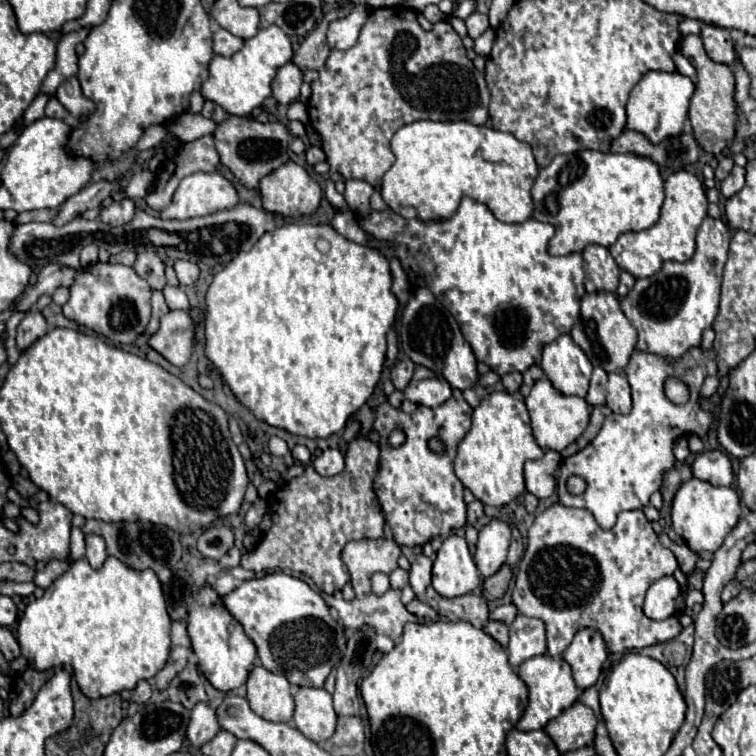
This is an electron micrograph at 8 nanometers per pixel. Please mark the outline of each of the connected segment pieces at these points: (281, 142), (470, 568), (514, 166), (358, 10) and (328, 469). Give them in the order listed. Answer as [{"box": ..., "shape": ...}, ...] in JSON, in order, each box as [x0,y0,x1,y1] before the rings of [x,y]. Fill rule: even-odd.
[{"box":[213,115,289,189],"shape":[[[229,115],[225,121],[217,123],[213,139],[221,163],[227,165],[243,185],[253,189],[259,187],[259,177],[265,177],[267,173],[289,161],[289,129],[281,121],[261,123],[257,119]]]},{"box":[433,535,481,597],"shape":[[[451,535],[443,541],[433,561],[433,587],[441,597],[459,597],[481,585],[479,571],[465,537]]]},{"box":[381,121,539,223],"shape":[[[415,121],[411,125],[401,127],[393,135],[391,149],[397,159],[383,177],[381,197],[401,217],[419,219],[419,221],[449,219],[457,211],[463,197],[471,197],[487,205],[491,213],[503,223],[523,223],[533,213],[531,187],[535,183],[539,167],[535,163],[531,145],[517,141],[511,133],[503,133],[485,125],[477,127],[467,121],[453,121],[453,123]]]},{"box":[327,5,369,49],"shape":[[[353,5],[355,11],[347,13],[343,19],[335,19],[327,27],[327,43],[331,49],[349,49],[357,43],[359,31],[363,29],[369,9],[367,5]]]},{"box":[313,449,343,477],"shape":[[[327,449],[313,461],[313,467],[323,477],[337,475],[343,471],[343,453],[339,449]]]}]

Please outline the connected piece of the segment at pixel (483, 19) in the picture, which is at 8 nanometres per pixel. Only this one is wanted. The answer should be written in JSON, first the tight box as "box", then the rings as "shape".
{"box":[465,13,489,39],"shape":[[[471,13],[467,19],[465,19],[465,23],[467,23],[467,31],[469,31],[469,37],[471,39],[477,39],[487,27],[489,27],[489,19],[487,19],[487,15],[483,15],[483,13]]]}

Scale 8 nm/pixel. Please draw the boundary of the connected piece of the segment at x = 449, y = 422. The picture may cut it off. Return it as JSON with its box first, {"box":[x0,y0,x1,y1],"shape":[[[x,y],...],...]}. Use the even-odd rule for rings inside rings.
{"box":[373,389,473,547],"shape":[[[455,389],[453,395],[435,409],[419,405],[413,413],[403,413],[401,409],[391,407],[389,403],[383,403],[377,407],[373,427],[379,433],[381,457],[379,457],[379,467],[375,473],[373,487],[375,487],[375,495],[379,499],[385,523],[389,525],[391,537],[399,545],[415,547],[415,545],[427,543],[427,537],[419,535],[413,527],[413,519],[415,519],[419,501],[433,505],[435,509],[441,511],[441,535],[451,535],[453,531],[465,527],[467,515],[465,515],[465,501],[463,501],[463,485],[453,473],[453,457],[457,453],[459,441],[471,429],[471,413],[473,413],[473,409],[467,405],[467,401],[463,399],[459,389]],[[395,427],[403,427],[403,431],[407,435],[407,441],[397,449],[387,445],[387,435]],[[433,437],[443,441],[443,445],[445,445],[443,453],[435,453],[429,449],[429,441]],[[399,487],[403,487],[403,491],[407,491],[407,493],[401,495],[401,491],[397,491]],[[401,497],[413,497],[413,499],[401,499]]]}

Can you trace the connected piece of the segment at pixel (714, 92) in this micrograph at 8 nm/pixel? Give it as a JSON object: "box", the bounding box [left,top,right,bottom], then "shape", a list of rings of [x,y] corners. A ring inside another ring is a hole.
{"box":[681,35,737,155],"shape":[[[687,35],[681,45],[683,57],[697,69],[695,93],[691,97],[689,121],[693,125],[693,133],[697,143],[711,155],[721,155],[727,143],[735,137],[735,121],[737,121],[737,103],[735,103],[735,77],[729,65],[721,65],[709,59],[703,49],[703,41],[699,35]]]}

